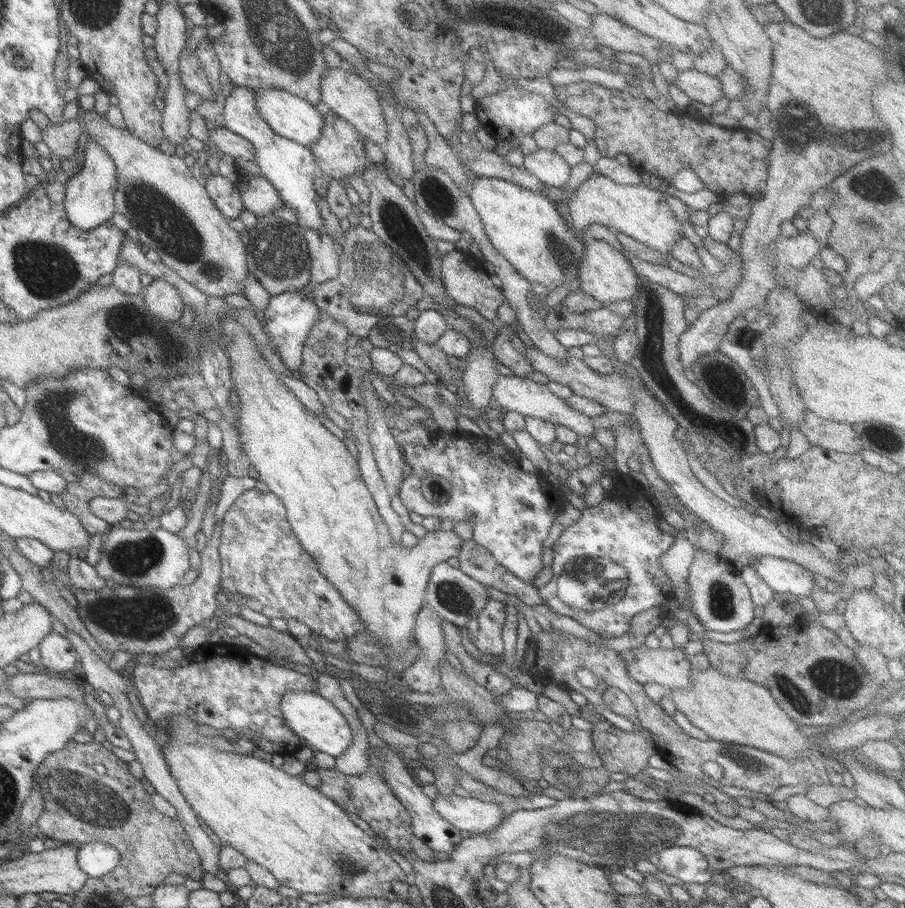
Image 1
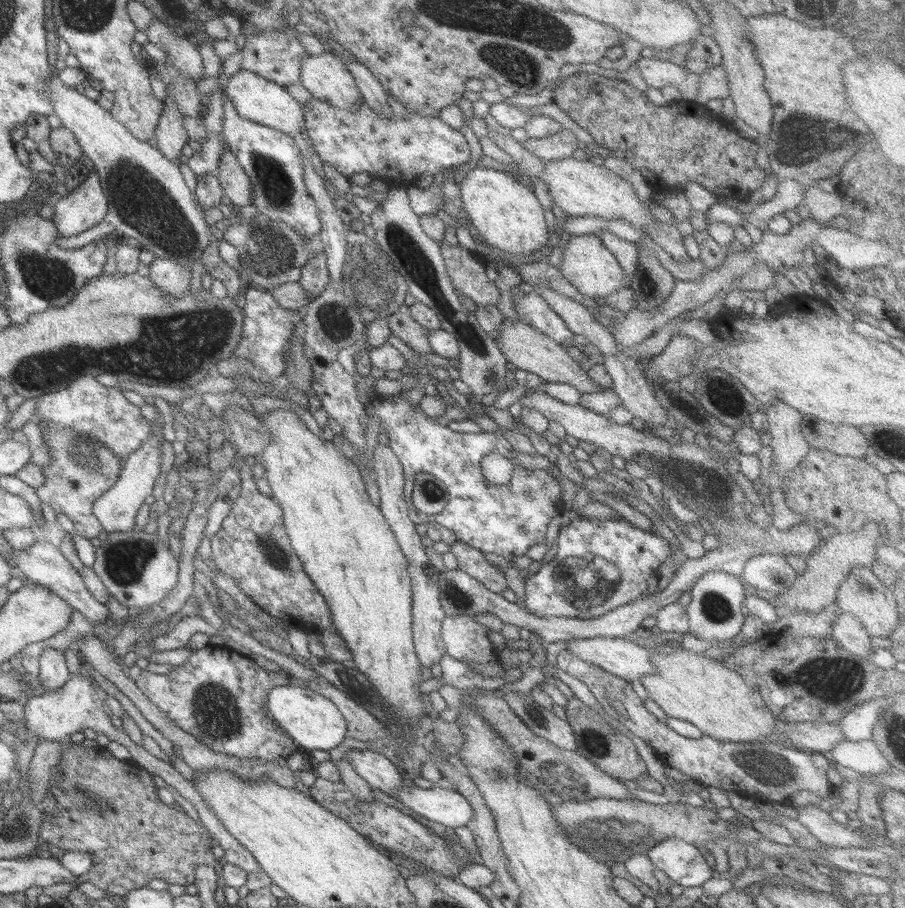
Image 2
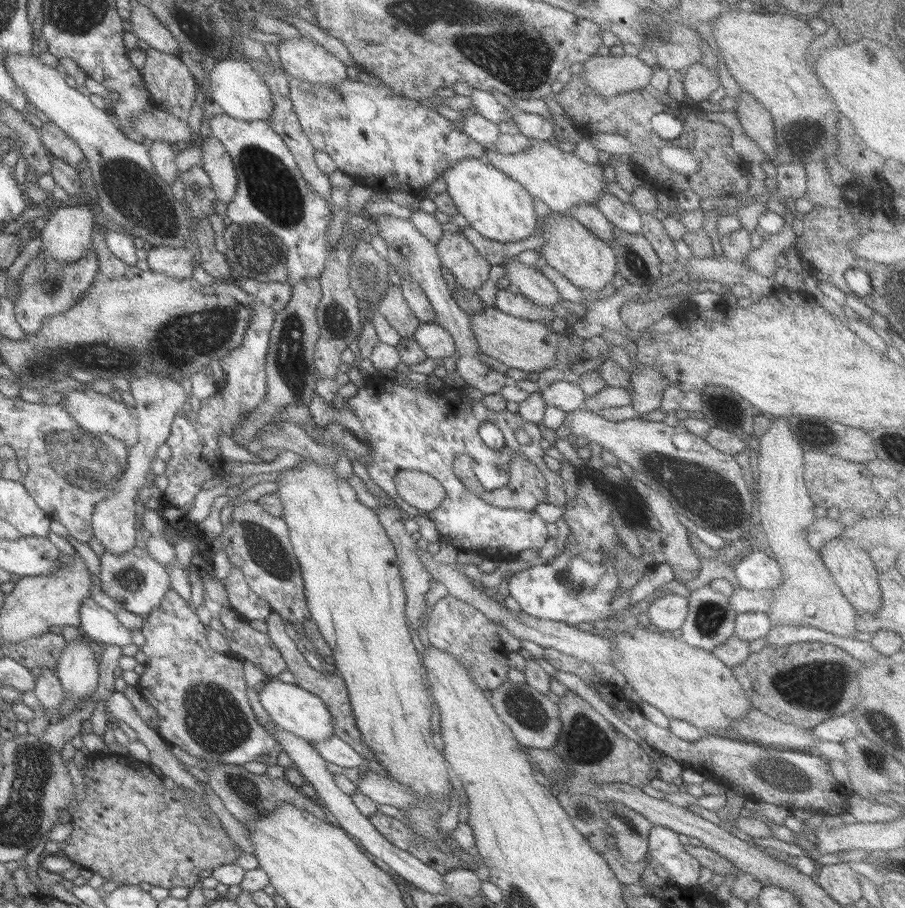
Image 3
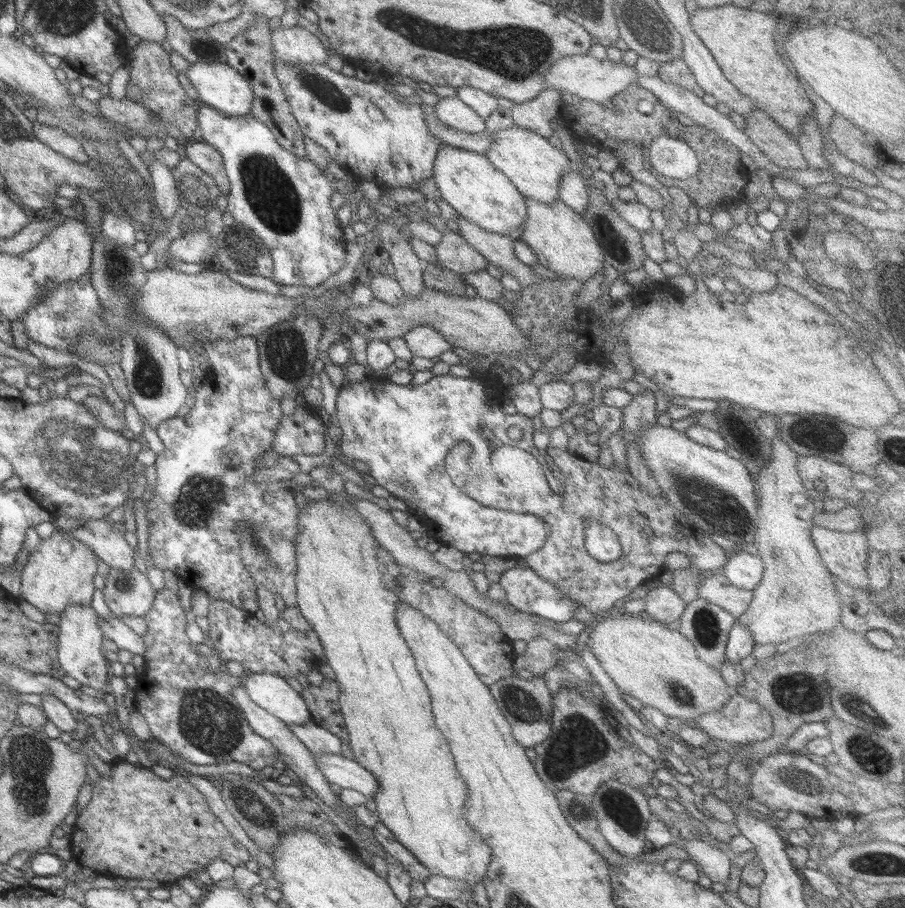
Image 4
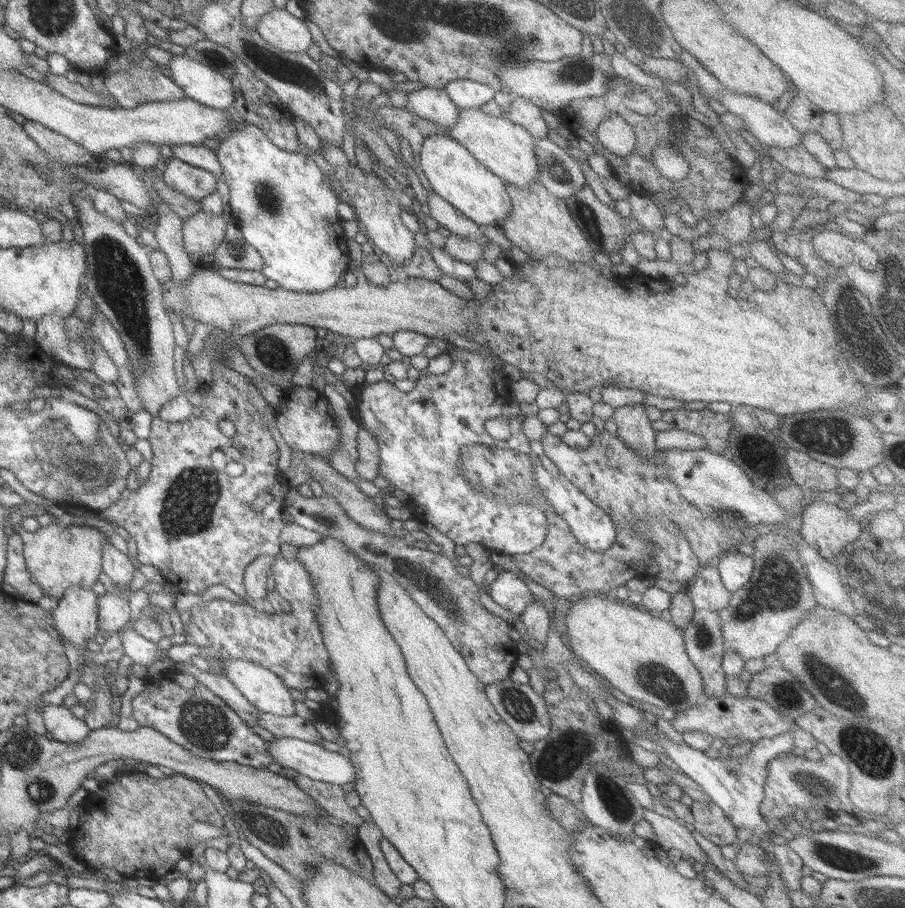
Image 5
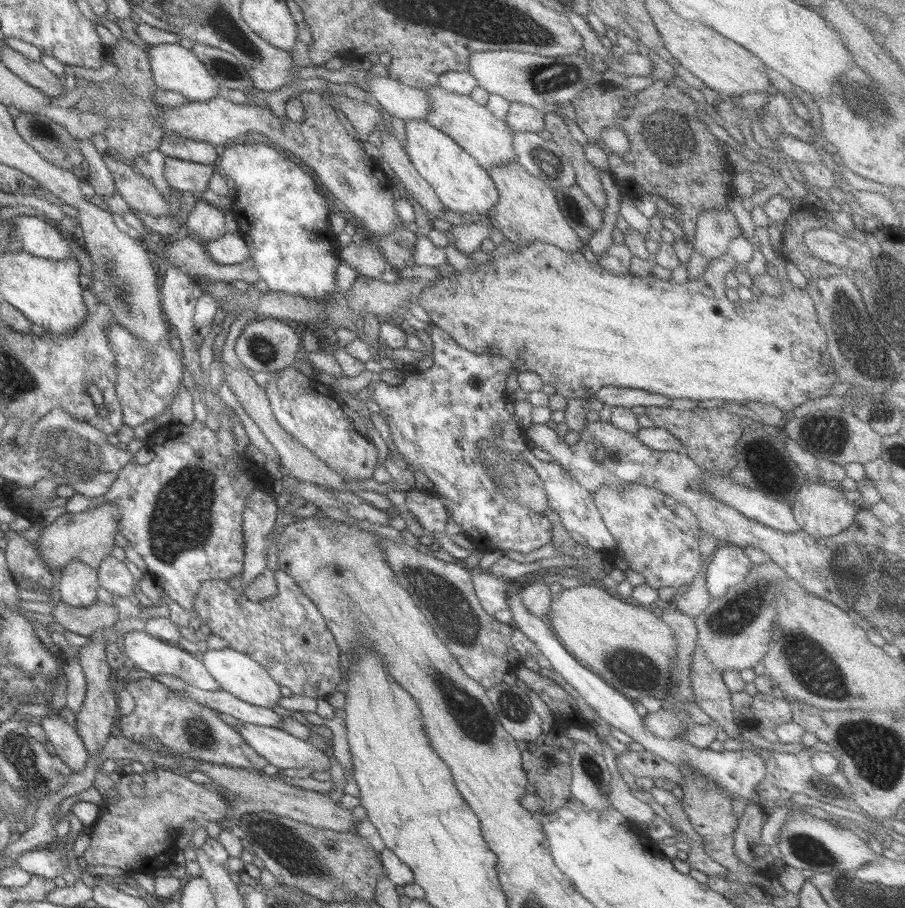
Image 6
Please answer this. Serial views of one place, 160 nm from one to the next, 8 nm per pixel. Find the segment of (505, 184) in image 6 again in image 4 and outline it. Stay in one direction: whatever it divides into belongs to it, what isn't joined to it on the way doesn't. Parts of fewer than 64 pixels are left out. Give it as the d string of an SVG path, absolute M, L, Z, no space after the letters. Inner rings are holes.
M524 198L524 201L526 215L518 240L531 248L537 257L537 264L555 272L559 277L572 278L581 283L603 270L604 258L601 247L579 214L559 200L551 204L541 204L529 198Z

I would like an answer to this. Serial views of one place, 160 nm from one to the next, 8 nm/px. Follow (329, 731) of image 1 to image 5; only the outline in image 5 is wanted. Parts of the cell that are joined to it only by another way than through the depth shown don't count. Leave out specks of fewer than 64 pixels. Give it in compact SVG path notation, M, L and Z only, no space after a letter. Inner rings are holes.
M220 660L213 671L227 677L229 682L258 712L273 716L294 714L293 699L287 687L265 667L245 660Z

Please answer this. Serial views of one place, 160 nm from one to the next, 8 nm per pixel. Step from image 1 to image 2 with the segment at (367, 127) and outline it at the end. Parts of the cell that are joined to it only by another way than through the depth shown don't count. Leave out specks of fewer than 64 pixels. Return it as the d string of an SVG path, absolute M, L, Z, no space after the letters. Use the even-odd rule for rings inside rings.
M333 52L305 55L299 67L299 81L311 98L347 111L362 102L349 70Z

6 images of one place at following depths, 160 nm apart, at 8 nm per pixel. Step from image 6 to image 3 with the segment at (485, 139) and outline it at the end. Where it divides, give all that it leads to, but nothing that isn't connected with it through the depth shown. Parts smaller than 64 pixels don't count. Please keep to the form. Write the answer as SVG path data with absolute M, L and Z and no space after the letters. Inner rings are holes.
M532 140L530 148L517 154L517 155L499 155L487 153L487 164L492 168L499 170L502 174L505 174L508 178L513 179L519 186L522 186L533 198L533 200L541 200L545 206L553 213L563 214L565 211L569 211L577 204L588 204L594 206L596 200L602 194L608 192L607 180L603 178L603 172L597 164L586 164L582 162L573 153L568 153L560 150L557 146L553 146L548 141Z

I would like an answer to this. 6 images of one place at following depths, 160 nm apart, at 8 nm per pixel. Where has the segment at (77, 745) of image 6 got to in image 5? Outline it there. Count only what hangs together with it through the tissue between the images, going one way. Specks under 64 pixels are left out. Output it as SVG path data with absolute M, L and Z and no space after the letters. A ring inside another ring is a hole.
M45 705L41 711L45 730L51 734L53 740L79 742L90 731L82 720L71 715L69 709L63 705Z

